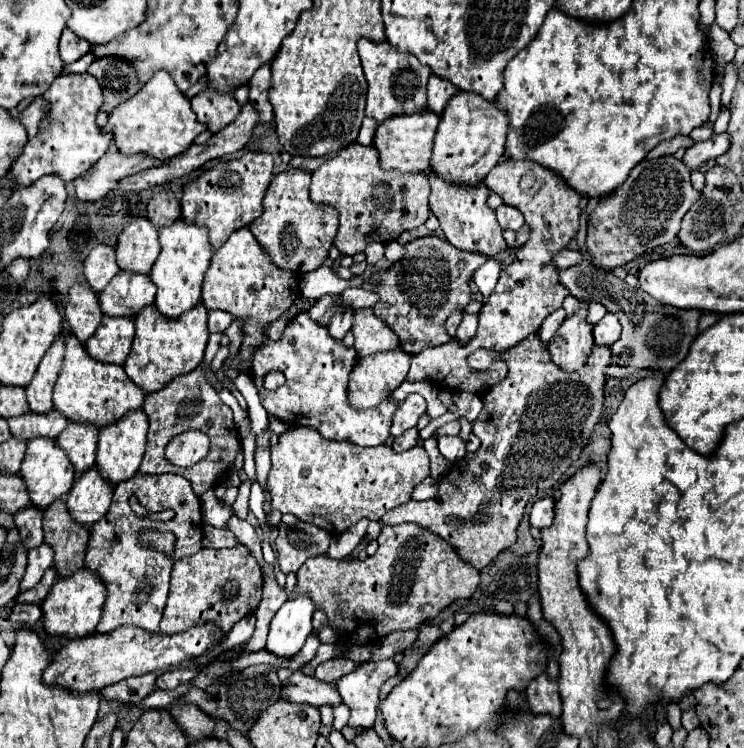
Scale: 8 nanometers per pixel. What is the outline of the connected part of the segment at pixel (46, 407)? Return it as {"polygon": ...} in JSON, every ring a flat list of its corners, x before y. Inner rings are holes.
{"polygon":[[61,336,49,346,49,352,45,352,33,380,29,382,27,390,27,402,33,412,49,412,53,408,53,386,57,380,57,374,61,370,65,356,65,342]]}

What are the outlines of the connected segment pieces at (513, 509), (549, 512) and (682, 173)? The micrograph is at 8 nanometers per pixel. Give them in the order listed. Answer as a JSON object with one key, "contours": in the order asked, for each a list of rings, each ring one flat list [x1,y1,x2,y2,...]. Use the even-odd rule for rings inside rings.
{"contours":[[[533,334,529,340,521,340,517,348,501,352,501,360,509,366,509,374,505,380,481,394,483,410,473,422,473,434,481,440,479,450,453,464,453,470,439,480,439,492,433,500,409,500,389,510,381,518,383,524,393,526,403,522,417,522,447,540,453,548,457,548,461,558,465,558,477,570,485,568,501,550,515,544,517,526,525,514,527,504,537,496,539,490,551,490,563,480,567,468,579,458,581,450,591,438,595,424,601,420,607,380,605,370,611,366,609,346,593,346,589,362,577,372,561,372,561,368,549,360,547,350,547,344,537,334]],[[553,498,537,500,531,508,531,514,529,514,531,526,547,528,549,524,553,524,553,512,555,512,555,500]],[[675,156,645,158,613,194,605,196,587,222,587,254,595,268,613,272,617,266,637,260,647,250,669,244,679,232,681,218,701,200,701,190,691,186,691,172]]]}

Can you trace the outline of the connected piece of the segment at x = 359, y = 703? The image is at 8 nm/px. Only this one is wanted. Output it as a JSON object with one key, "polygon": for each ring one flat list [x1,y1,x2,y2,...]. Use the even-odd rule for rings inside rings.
{"polygon":[[379,660,357,666,353,672,337,680,337,692,343,704,351,708,349,726,373,728,379,708,379,690,383,682,397,674,395,660]]}

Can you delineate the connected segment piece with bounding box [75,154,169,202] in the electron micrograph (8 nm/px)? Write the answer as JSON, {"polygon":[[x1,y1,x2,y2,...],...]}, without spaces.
{"polygon":[[105,154,83,176,75,180,77,198,85,202,99,200,113,192,121,178,161,164,169,164,169,160,149,160,149,156]]}

